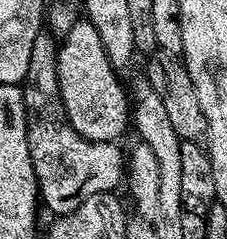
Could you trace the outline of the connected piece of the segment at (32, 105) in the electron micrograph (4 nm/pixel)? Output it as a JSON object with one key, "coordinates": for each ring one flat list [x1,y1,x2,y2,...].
{"coordinates":[[48,31,35,35,35,43,31,43,31,59,27,62,27,75,20,84,23,107,27,111,27,147,31,151,31,163,35,167,39,201,44,208,46,205,53,215,75,211,75,207,91,199,91,195,114,192,120,181,122,184,127,169,126,154,123,149,121,153,120,144,117,141,88,141,79,135,79,131,69,126,69,120,65,117,65,108,61,102,57,78,58,44,58,38]]}

